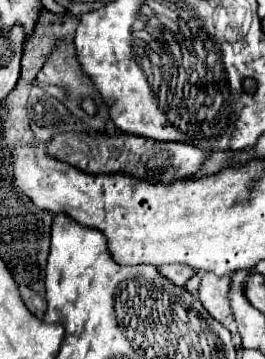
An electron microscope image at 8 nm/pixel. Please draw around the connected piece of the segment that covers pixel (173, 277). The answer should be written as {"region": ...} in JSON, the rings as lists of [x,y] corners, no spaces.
{"region":[[[171,264],[171,266],[159,266],[159,272],[165,278],[169,278],[175,286],[183,286],[195,274],[191,268],[187,268],[187,266],[175,266],[175,264]]]}

